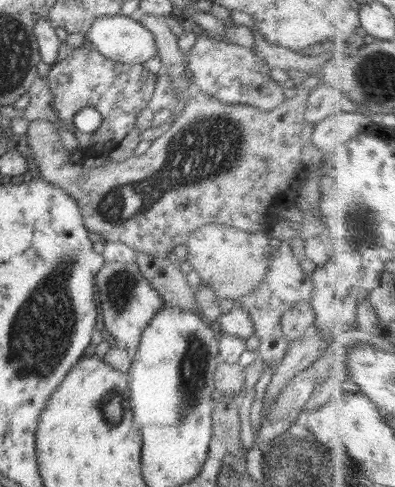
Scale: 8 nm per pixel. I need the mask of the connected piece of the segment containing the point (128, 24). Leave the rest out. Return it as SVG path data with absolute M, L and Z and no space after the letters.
M99 16L86 35L105 58L125 64L144 64L157 56L155 37L135 17Z

